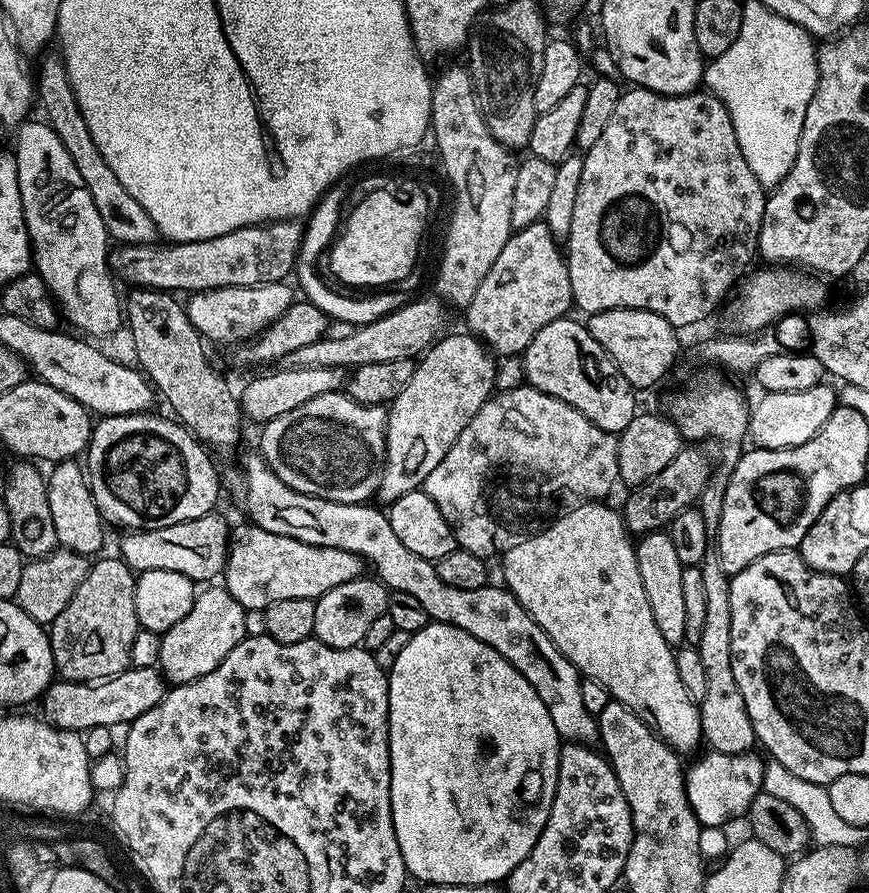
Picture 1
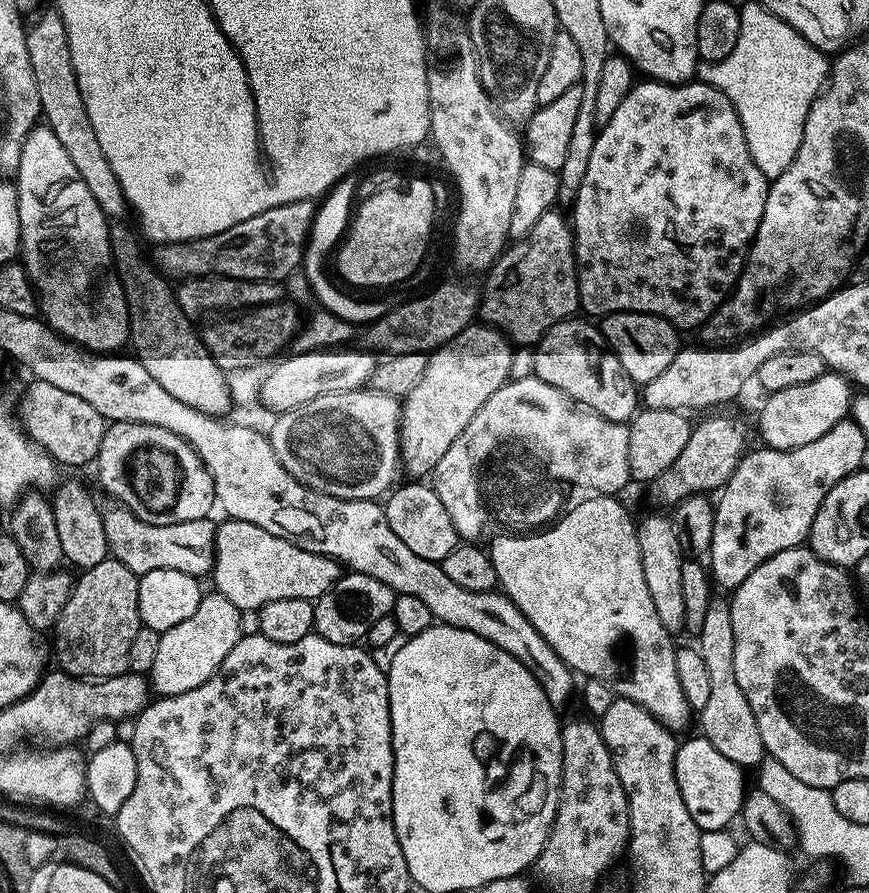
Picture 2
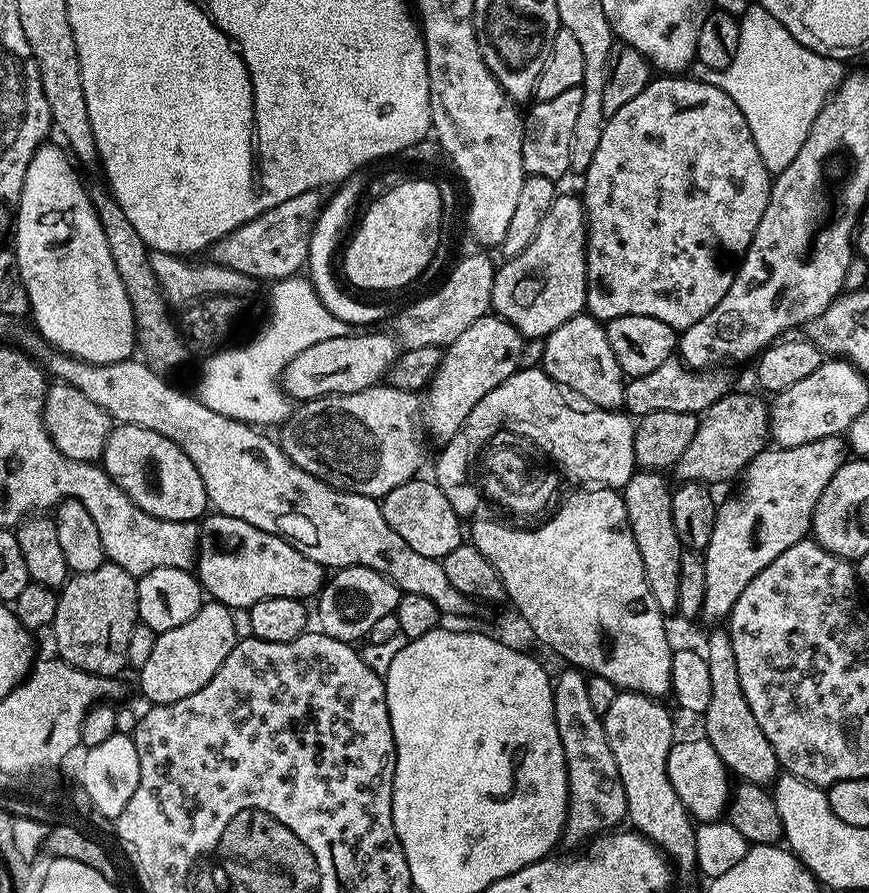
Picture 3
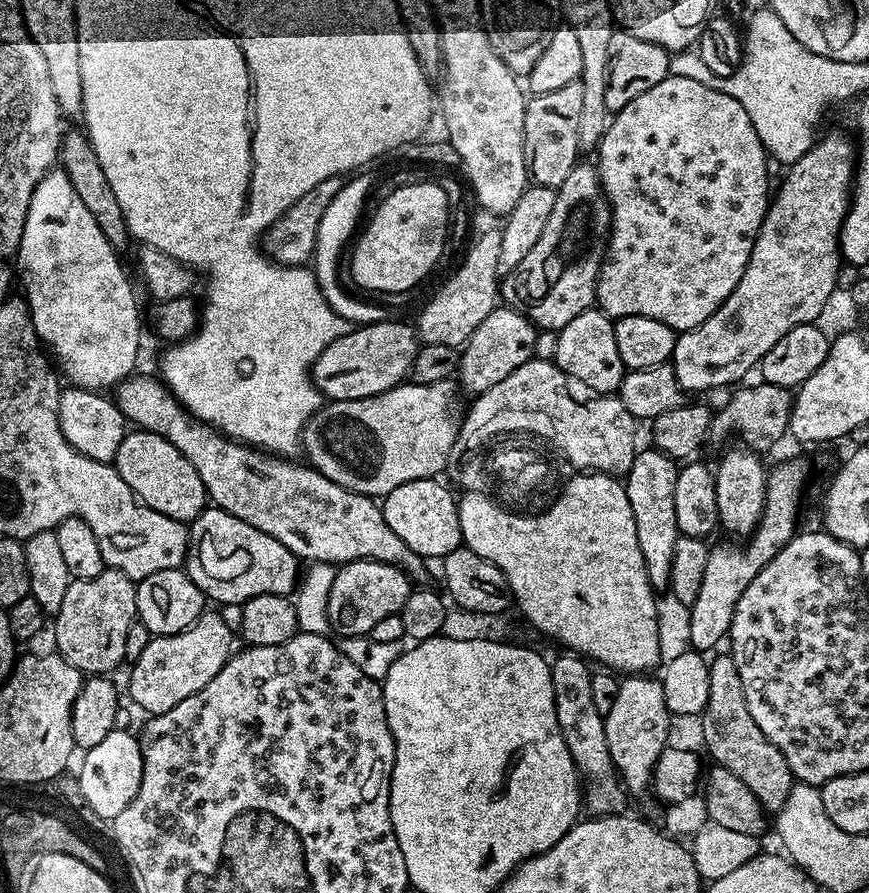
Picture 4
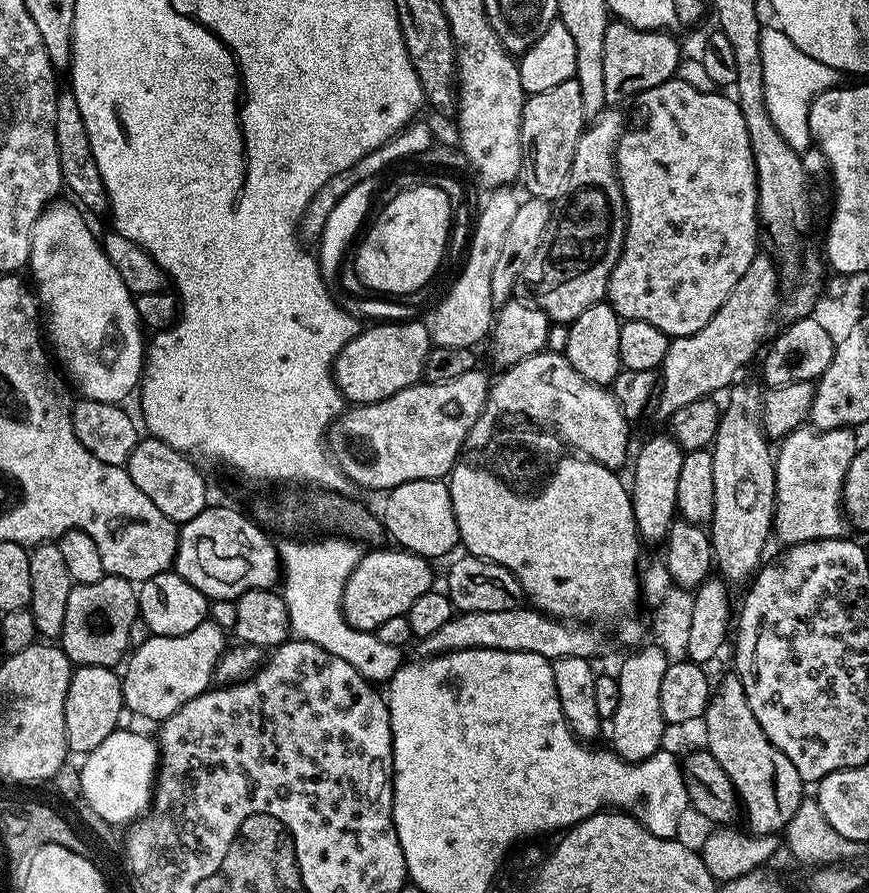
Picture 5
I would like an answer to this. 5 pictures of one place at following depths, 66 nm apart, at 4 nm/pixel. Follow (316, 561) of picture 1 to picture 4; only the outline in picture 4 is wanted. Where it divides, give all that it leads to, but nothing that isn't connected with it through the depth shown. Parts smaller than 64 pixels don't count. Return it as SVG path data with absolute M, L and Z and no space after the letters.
M208 506L195 520L191 521L188 529L186 571L188 577L199 586L209 601L217 600L217 605L220 606L241 605L250 598L258 598L258 594L288 596L297 587L302 564L290 549L282 546L282 542L278 542L278 538L270 538L270 534L242 522L242 518L234 518L234 514L230 514L226 510Z

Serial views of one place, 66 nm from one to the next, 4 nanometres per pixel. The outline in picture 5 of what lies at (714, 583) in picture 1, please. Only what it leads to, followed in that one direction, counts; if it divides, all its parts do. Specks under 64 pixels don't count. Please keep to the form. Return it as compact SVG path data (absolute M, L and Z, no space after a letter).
M729 674L720 685L715 685L703 718L707 727L707 750L714 754L718 766L726 770L734 786L743 812L742 820L748 823L747 831L753 836L783 833L799 804L806 799L806 781L798 774L798 770L794 770L794 762L790 762L790 758L786 758L786 754L778 750L770 738L766 738L762 726L758 726L758 718L754 718L754 710L750 710L750 702L746 702L746 690L742 690L739 676Z

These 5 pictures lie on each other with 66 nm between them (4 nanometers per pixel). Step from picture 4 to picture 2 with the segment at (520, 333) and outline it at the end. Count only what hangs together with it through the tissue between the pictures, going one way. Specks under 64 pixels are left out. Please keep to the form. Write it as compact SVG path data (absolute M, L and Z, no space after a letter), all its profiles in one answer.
M473 322L462 329L449 344L444 344L429 355L426 372L419 379L418 386L402 400L400 463L403 471L412 475L409 477L424 478L431 474L438 462L442 462L442 454L446 454L446 450L450 450L450 445L458 439L458 434L462 434L462 430L470 426L470 418L474 418L474 414L478 414L478 410L486 406L486 398L490 398L490 394L508 383L513 351L513 345L499 328L483 322Z

